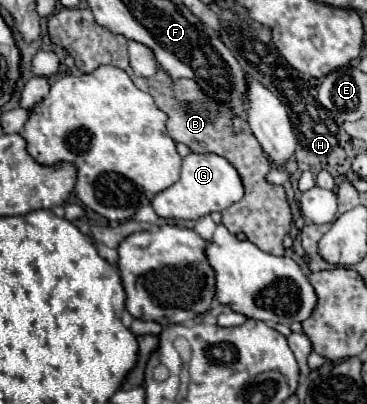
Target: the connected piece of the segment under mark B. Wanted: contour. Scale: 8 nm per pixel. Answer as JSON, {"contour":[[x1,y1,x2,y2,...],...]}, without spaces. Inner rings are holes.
{"contour":[[160,69,154,77,148,77,148,79,132,75,132,81,140,91,150,93,156,101,156,107,168,115,166,129,176,143,188,145,194,153,198,153,198,145,200,145,210,153,226,157,238,169,244,181,246,193,238,203,222,211,222,225,230,233,244,233,248,241,252,241,264,253,284,255,282,239,292,225,290,205,288,205,284,187,266,181,266,175,272,169,272,163,268,161,266,153,260,149,260,143,256,141,252,131,248,127,244,127,242,131,234,131,232,113,228,113,228,105,208,97,192,79,172,81,172,77,168,77,168,73]]}

